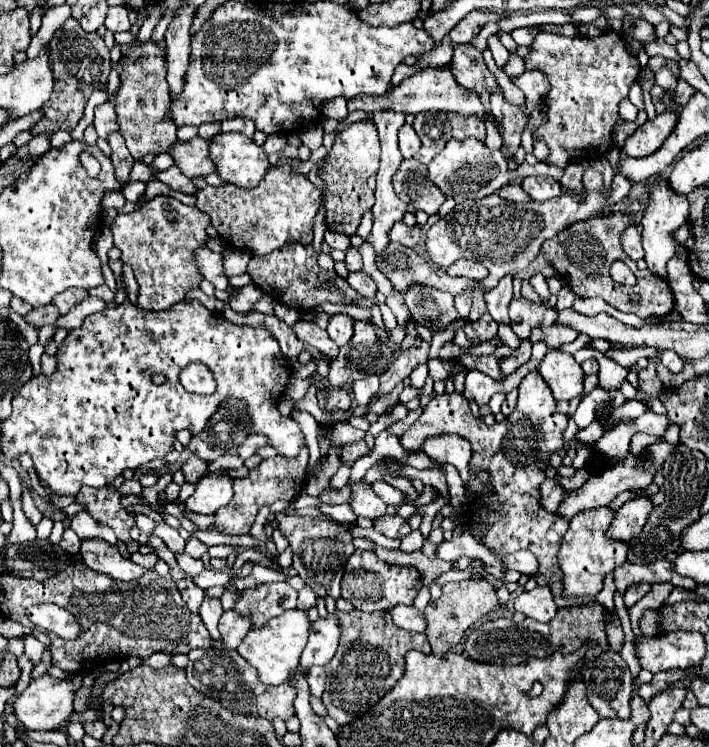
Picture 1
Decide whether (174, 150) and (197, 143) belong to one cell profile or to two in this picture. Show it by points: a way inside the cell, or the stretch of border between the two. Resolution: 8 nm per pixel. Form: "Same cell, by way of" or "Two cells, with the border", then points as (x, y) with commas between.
Same cell, by way of (188, 150)

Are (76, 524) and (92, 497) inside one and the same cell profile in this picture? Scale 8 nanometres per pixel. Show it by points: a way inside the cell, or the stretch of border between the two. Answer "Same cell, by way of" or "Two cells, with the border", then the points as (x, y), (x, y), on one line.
Two cells, with the border (86, 510), (90, 513), (90, 516), (93, 516), (93, 519), (113, 529), (119, 541)

